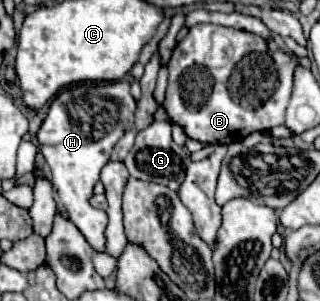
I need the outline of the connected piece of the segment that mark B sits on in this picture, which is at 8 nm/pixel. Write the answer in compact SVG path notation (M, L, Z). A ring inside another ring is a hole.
M197 24L175 46L171 62L167 64L169 84L163 106L191 140L205 144L237 142L251 132L265 132L285 124L295 68L293 58L289 60L283 50L267 46L257 34L215 24ZM215 32L223 32L233 44L233 58L223 68L209 68L205 64Z

